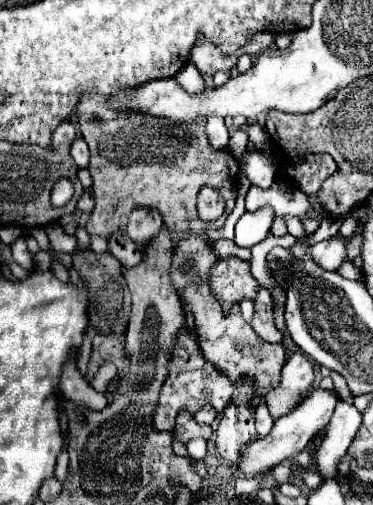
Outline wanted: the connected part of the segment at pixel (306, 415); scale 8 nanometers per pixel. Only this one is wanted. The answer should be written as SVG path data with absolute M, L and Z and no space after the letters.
M321 388L311 390L307 394L307 398L303 400L303 404L297 406L291 414L279 418L265 438L259 438L259 440L255 440L247 446L247 450L241 454L241 460L237 464L239 470L245 476L269 474L277 464L281 464L283 460L299 454L313 440L313 436L319 434L329 424L329 418L333 416L335 404L337 404L337 394L335 392L327 392L327 390L321 390Z

